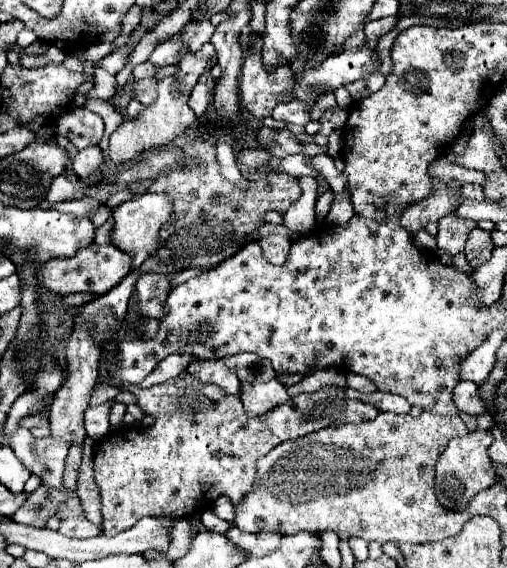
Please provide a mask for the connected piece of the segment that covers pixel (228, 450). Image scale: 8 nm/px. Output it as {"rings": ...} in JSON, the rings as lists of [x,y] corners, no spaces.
{"rings":[[[185,372],[185,386],[175,386],[177,378],[171,378],[163,384],[155,384],[151,388],[141,388],[135,384],[125,384],[123,392],[131,392],[137,398],[139,408],[145,416],[151,416],[153,426],[131,426],[111,430],[101,442],[95,446],[95,482],[101,488],[101,514],[103,514],[103,532],[107,536],[115,536],[123,530],[129,530],[137,524],[137,520],[145,516],[157,518],[191,518],[195,512],[203,512],[209,508],[219,496],[227,496],[233,506],[237,506],[251,490],[257,480],[257,460],[269,454],[275,446],[285,440],[301,438],[311,432],[317,432],[327,426],[339,426],[347,422],[363,422],[375,418],[379,412],[363,404],[359,400],[351,400],[345,396],[345,388],[339,386],[323,386],[311,394],[299,394],[285,404],[275,406],[257,418],[247,418],[243,412],[243,404],[239,394],[225,394],[219,400],[213,400],[209,408],[197,408],[191,404],[191,398],[203,396],[203,384]]]}

